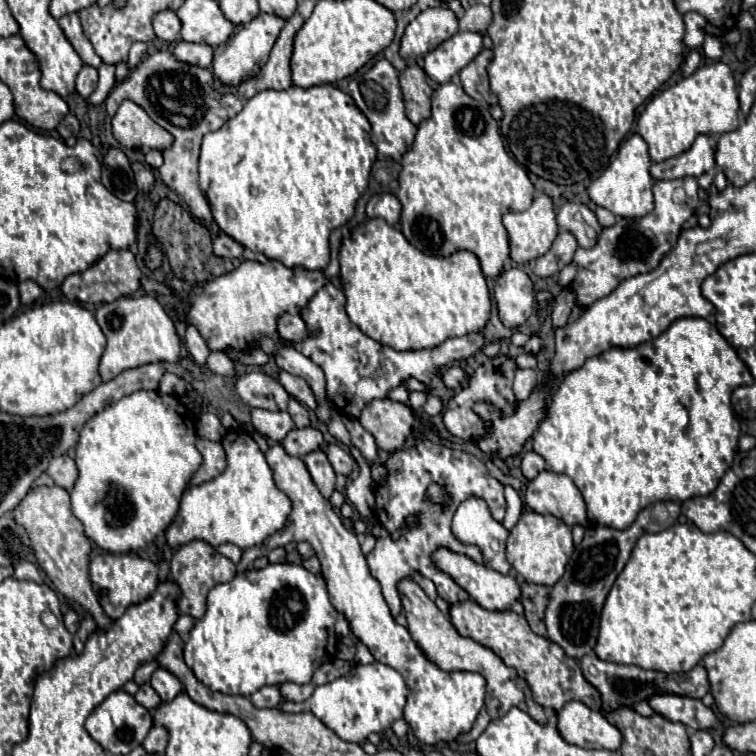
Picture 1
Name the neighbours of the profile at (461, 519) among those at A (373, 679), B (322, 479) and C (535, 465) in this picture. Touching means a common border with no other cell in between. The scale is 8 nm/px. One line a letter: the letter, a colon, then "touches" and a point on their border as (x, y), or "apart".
A: apart
B: apart
C: apart

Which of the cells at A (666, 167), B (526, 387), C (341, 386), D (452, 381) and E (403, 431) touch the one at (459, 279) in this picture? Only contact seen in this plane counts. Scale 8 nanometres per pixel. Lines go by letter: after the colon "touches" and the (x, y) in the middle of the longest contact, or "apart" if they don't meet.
A: apart
B: apart
C: touches (389, 345)
D: apart
E: apart

